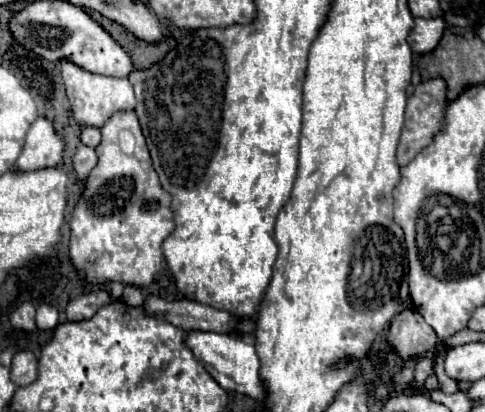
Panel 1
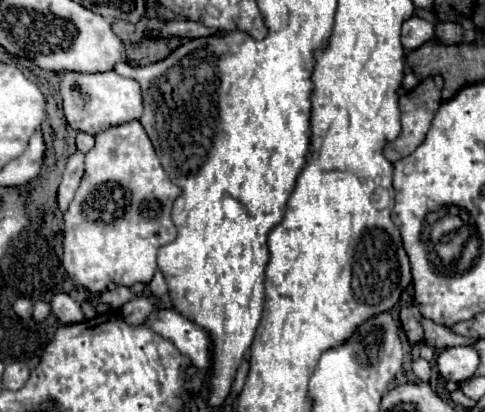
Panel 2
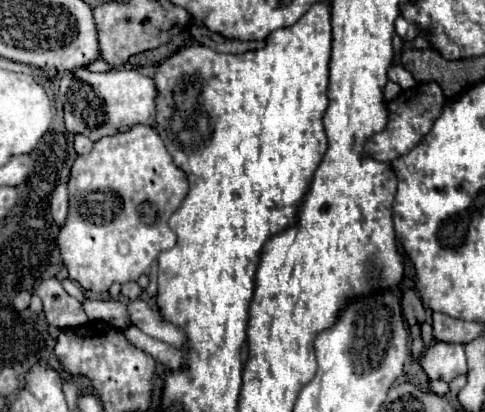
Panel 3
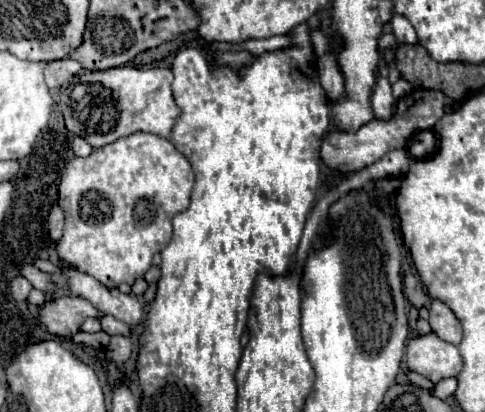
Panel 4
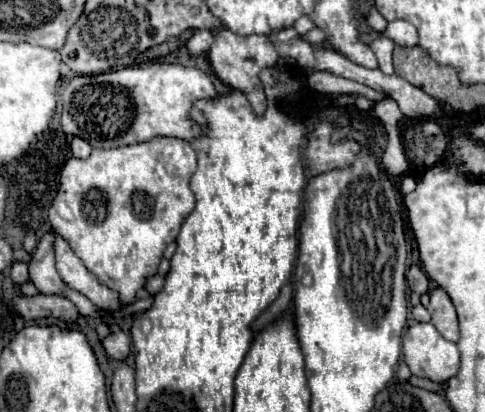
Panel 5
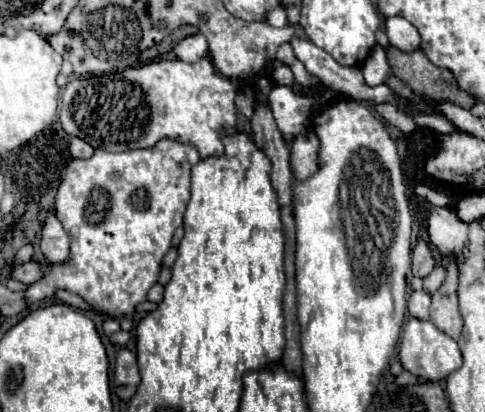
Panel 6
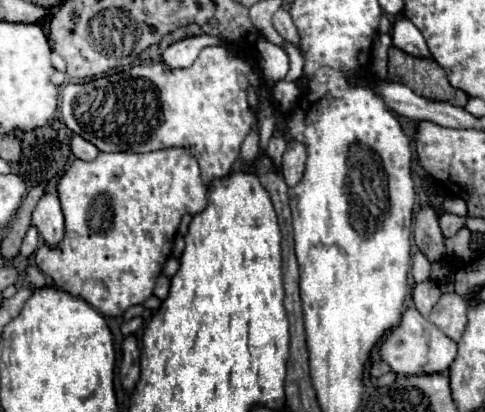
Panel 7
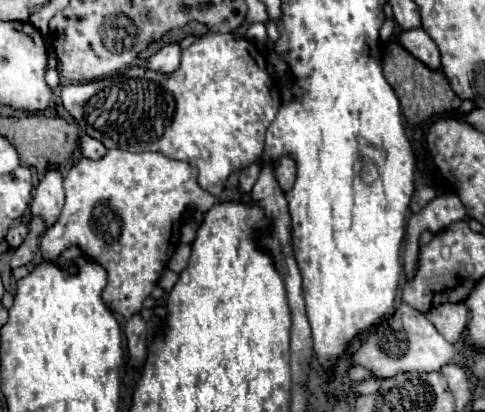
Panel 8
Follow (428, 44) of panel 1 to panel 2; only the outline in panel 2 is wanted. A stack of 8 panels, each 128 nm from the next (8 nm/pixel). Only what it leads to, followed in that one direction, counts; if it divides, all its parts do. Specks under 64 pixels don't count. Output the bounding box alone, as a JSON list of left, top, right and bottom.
[402,16,434,50]

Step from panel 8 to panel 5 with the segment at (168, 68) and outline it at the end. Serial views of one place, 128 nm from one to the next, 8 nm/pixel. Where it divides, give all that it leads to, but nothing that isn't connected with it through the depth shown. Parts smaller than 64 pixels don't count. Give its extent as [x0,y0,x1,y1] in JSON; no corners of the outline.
[186,30,214,58]

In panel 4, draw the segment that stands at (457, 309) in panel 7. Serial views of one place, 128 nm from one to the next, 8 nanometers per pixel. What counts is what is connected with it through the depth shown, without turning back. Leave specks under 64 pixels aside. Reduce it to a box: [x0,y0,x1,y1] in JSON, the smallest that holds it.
[430,300,462,346]

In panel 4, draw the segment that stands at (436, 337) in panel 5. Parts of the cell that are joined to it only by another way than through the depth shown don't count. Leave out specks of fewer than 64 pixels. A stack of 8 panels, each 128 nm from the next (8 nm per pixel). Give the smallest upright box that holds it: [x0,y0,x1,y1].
[408,332,462,382]

